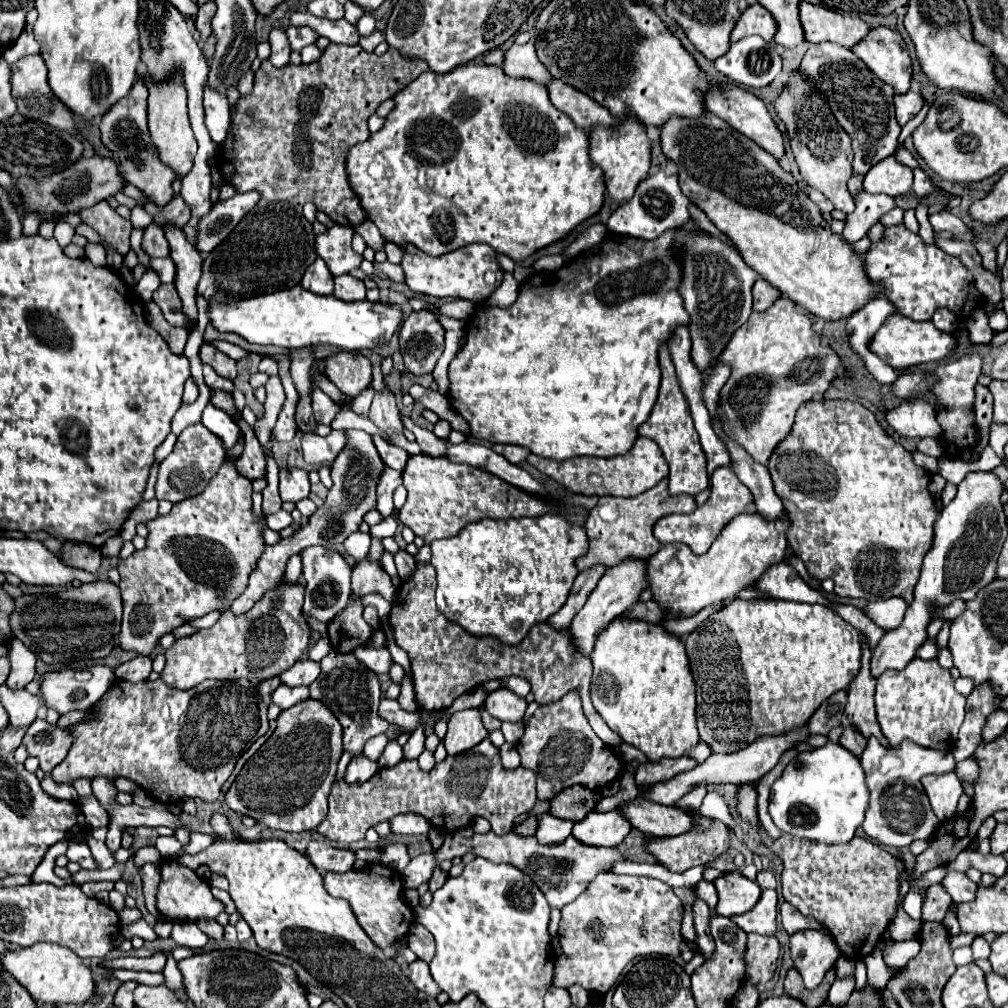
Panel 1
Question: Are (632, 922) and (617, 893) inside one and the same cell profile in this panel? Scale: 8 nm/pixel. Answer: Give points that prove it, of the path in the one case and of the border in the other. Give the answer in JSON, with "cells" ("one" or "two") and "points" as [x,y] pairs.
{"cells":"one","points":[[625,909]]}

